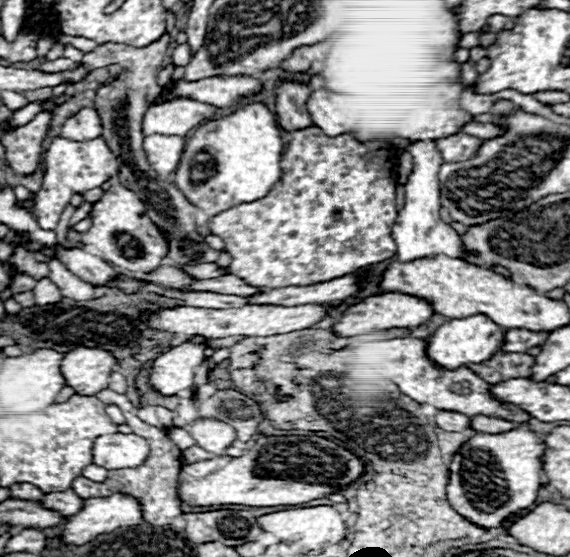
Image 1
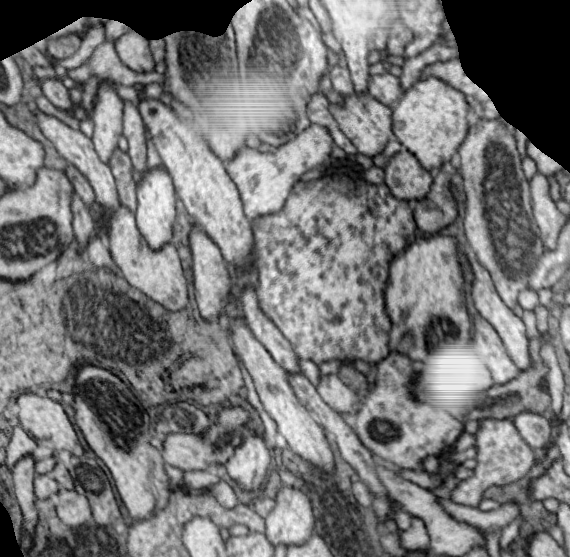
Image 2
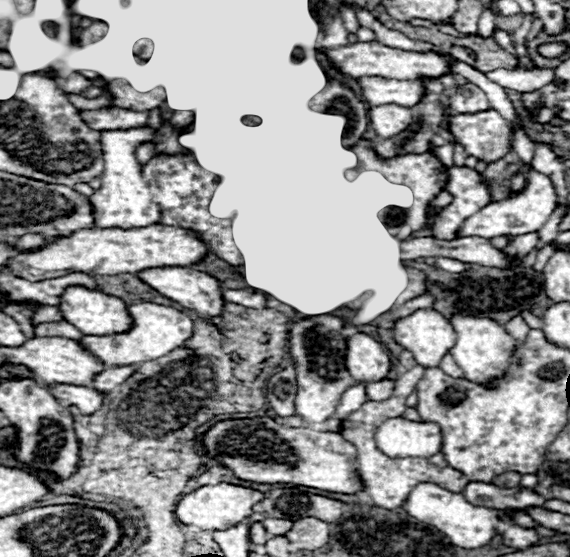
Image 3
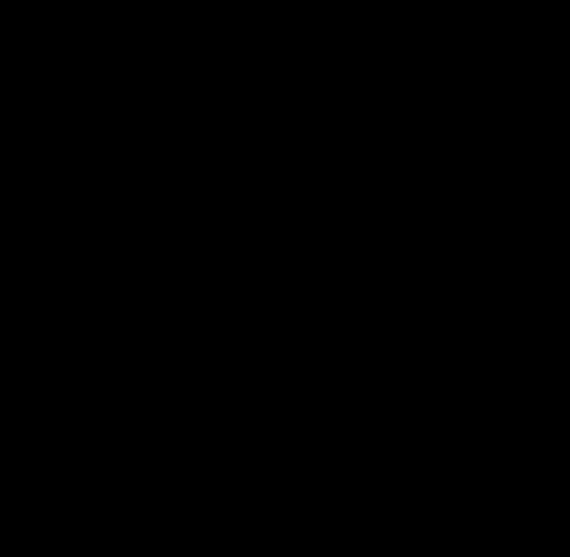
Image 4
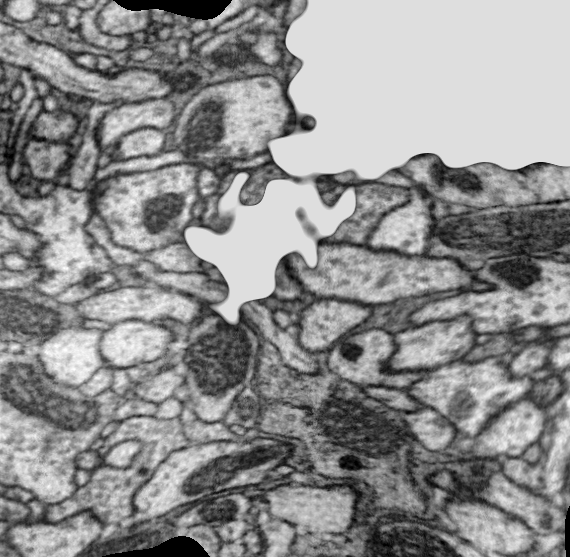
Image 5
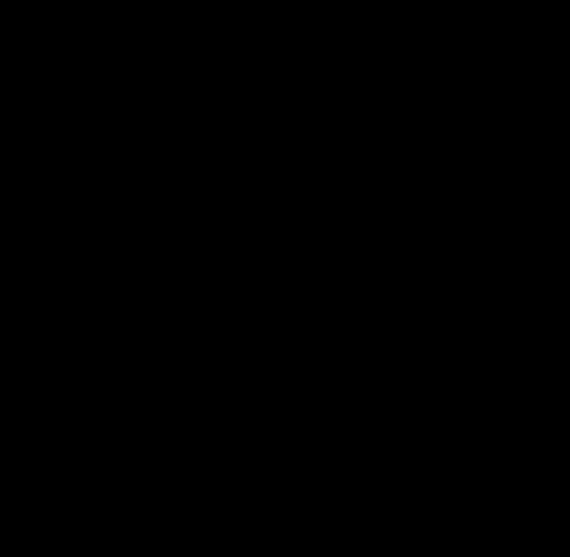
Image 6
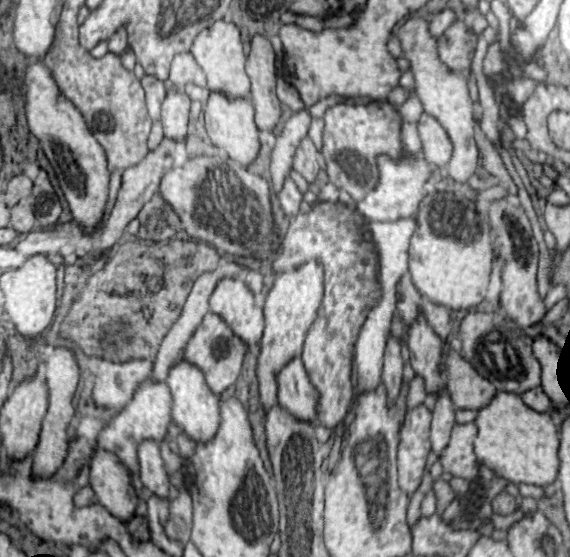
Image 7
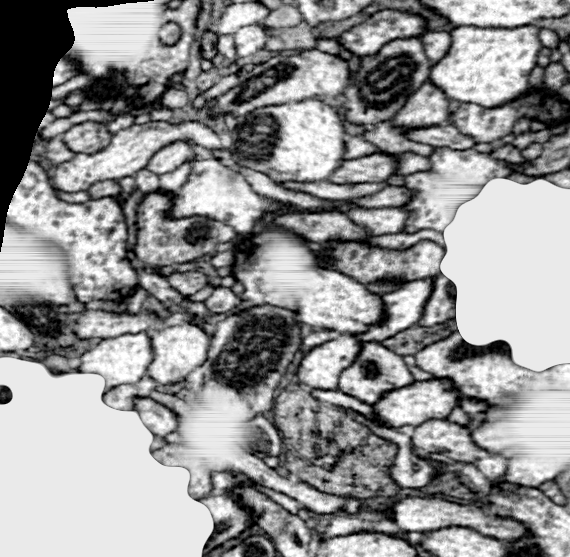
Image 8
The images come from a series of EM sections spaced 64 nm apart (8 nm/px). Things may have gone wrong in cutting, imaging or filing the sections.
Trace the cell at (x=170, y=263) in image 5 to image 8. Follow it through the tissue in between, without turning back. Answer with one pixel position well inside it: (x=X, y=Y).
(x=188, y=283)

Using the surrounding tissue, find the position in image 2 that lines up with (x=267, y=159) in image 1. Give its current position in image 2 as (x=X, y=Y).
(x=407, y=271)

